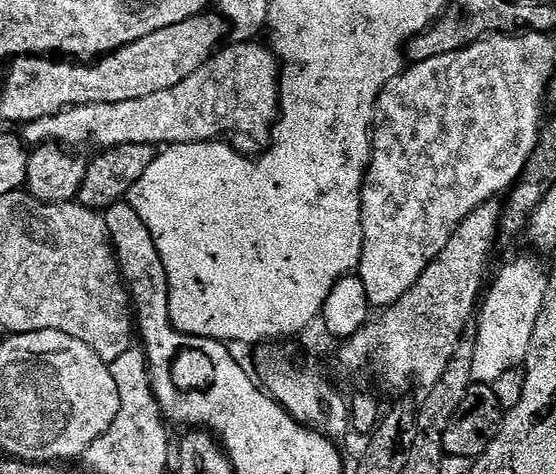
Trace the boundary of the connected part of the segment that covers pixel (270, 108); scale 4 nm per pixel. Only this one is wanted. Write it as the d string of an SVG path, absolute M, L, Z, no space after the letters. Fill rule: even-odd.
M265 44L262 45L230 45L219 48L214 56L201 65L196 72L188 75L188 79L184 79L180 83L176 83L174 87L168 87L168 91L156 91L156 95L144 95L144 99L128 99L128 103L92 103L91 105L73 105L70 109L62 109L56 115L51 117L40 117L35 121L25 122L24 131L21 130L20 136L27 146L37 147L47 143L65 143L67 146L74 145L98 145L102 149L111 149L117 145L124 143L144 143L145 145L153 145L155 147L169 147L171 145L183 145L184 143L200 143L201 141L219 140L220 134L235 149L237 153L245 153L247 155L258 155L269 146L274 132L274 123L278 120L280 112L280 98L278 96L278 78L280 76L280 65L276 60L273 52Z

